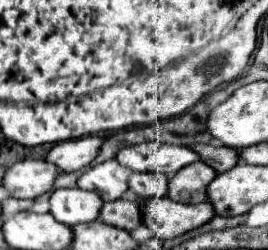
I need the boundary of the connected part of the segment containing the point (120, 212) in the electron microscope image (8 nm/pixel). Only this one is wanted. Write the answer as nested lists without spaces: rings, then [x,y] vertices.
[[[119,198],[113,202],[105,202],[99,212],[99,220],[103,224],[131,232],[133,228],[137,228],[141,224],[139,206],[135,206],[135,198]]]

